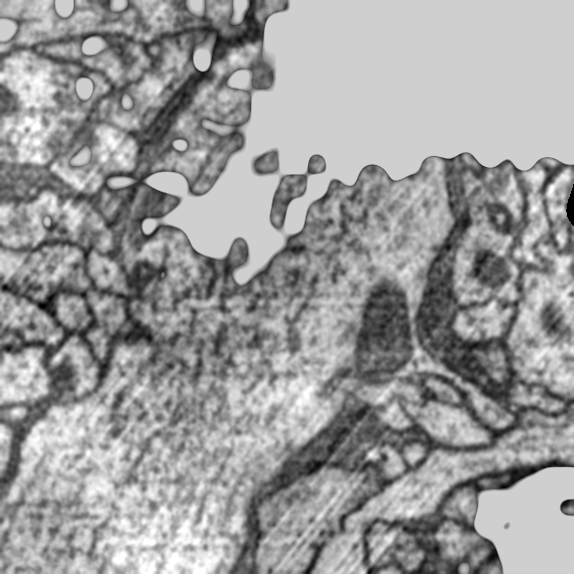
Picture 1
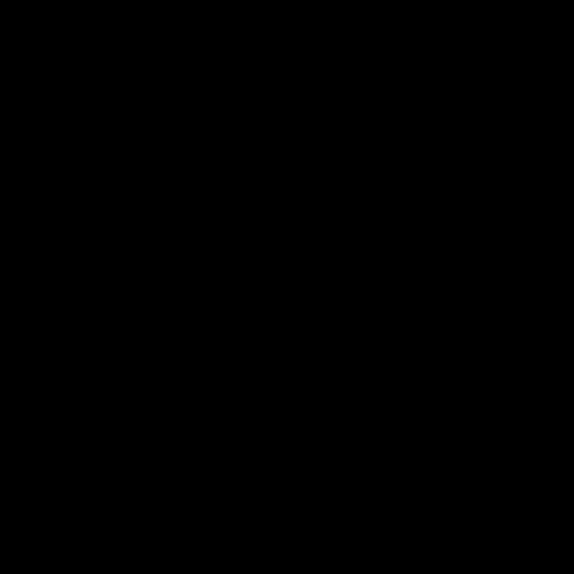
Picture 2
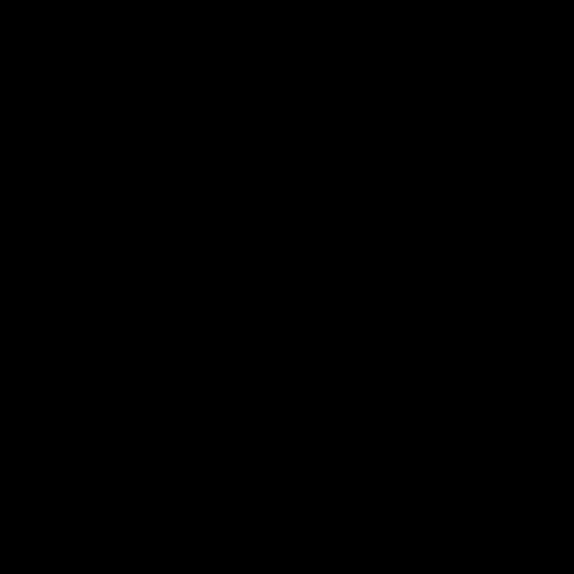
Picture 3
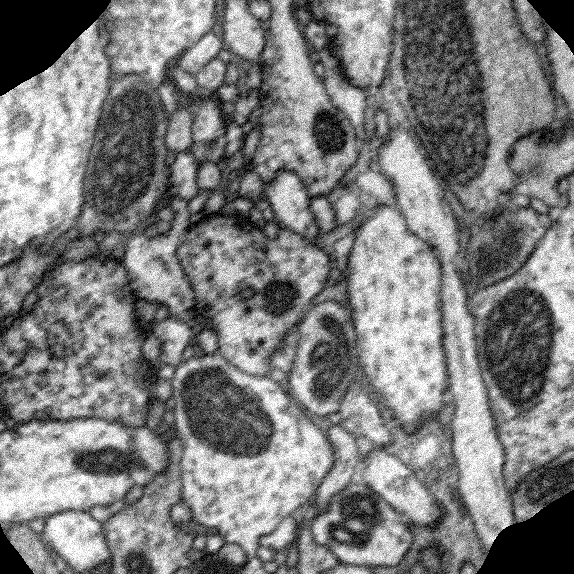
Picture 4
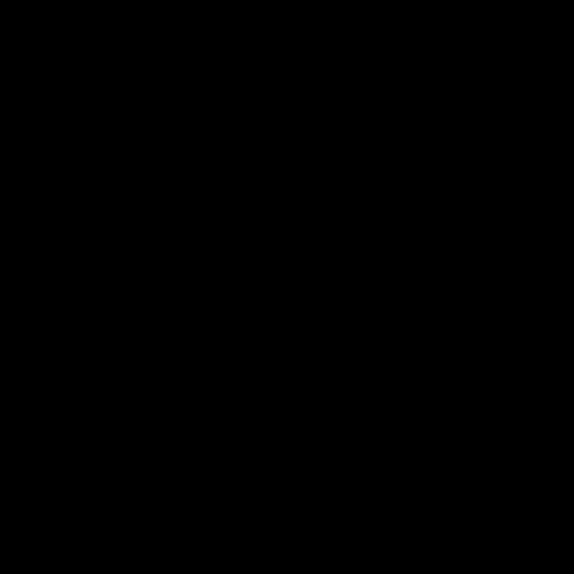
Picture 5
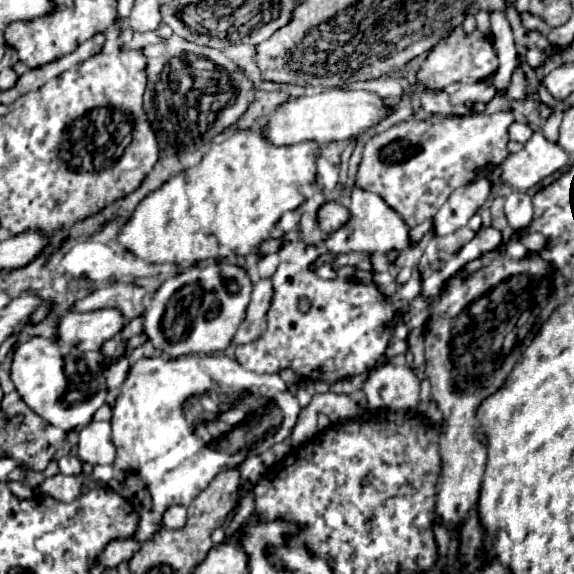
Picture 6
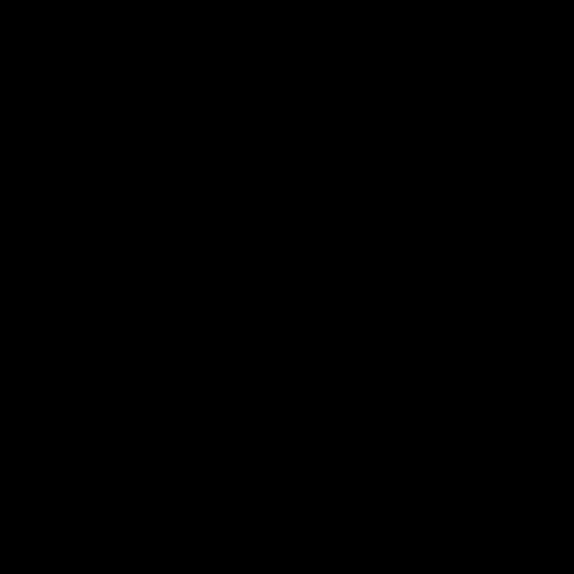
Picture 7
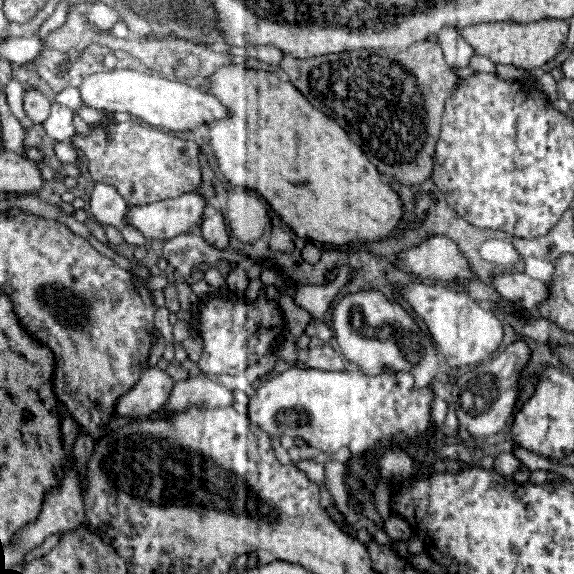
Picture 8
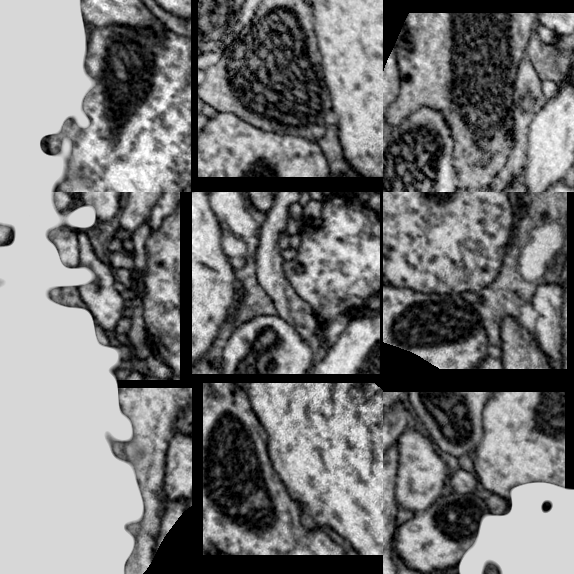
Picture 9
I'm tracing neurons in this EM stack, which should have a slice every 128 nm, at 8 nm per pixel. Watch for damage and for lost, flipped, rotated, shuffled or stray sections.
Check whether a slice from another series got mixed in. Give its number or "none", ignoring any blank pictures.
1

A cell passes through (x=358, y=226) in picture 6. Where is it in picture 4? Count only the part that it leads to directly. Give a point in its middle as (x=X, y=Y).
(x=285, y=194)

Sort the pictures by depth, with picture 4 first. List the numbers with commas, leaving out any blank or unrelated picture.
4, 6, 9, 8

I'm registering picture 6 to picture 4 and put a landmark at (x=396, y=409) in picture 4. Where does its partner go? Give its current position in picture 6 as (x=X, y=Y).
(x=123, y=275)

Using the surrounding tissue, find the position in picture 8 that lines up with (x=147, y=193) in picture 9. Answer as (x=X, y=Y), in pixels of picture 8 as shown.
(x=9, y=207)

